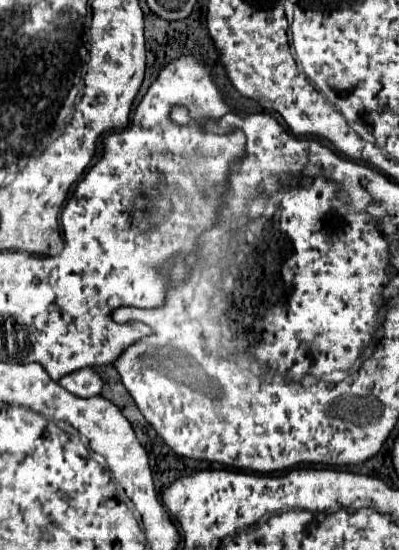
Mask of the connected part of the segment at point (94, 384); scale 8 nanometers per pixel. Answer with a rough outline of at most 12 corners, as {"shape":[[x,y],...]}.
{"shape":[[84,368],[58,384],[80,398],[98,396],[102,380]]}

